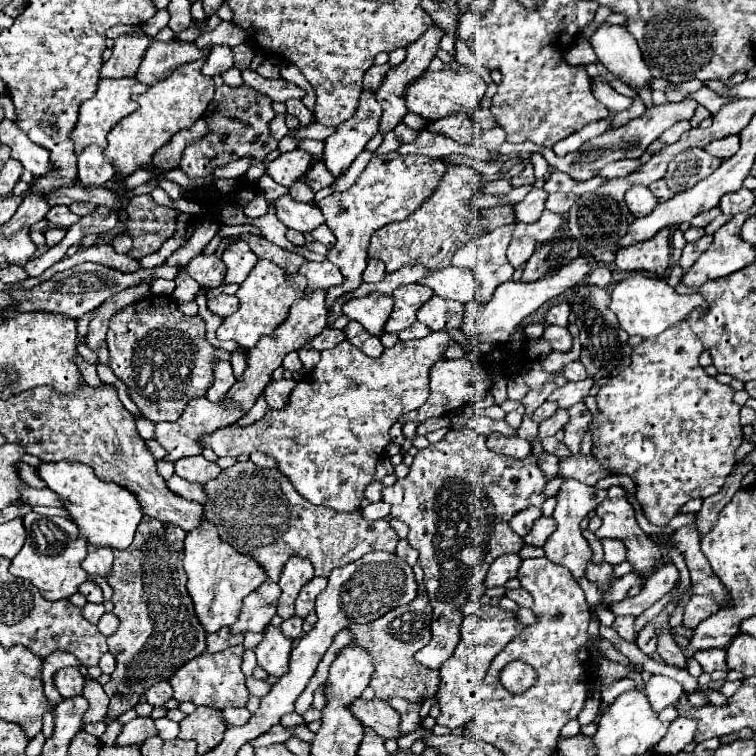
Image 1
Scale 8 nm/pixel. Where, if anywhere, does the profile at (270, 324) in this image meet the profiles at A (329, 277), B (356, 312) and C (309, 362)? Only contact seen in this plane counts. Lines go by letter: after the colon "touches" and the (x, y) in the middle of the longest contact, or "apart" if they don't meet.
A: touches (305, 279)
B: apart
C: apart

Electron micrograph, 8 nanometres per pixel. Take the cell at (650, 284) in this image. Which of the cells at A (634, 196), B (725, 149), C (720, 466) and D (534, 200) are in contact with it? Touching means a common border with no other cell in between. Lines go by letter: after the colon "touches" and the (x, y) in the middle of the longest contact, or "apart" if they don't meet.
A: apart
B: apart
C: touches (665, 329)
D: apart

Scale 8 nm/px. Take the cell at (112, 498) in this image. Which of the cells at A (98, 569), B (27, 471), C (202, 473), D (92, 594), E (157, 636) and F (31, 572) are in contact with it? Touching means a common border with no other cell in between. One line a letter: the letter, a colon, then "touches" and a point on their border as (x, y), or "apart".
A: touches (100, 545)
B: touches (41, 477)
C: apart
D: apart
E: touches (133, 537)
F: touches (80, 531)

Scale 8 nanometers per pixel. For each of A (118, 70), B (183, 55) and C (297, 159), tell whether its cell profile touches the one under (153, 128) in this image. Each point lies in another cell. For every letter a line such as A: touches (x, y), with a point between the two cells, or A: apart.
A: apart
B: touches (175, 69)
C: apart

